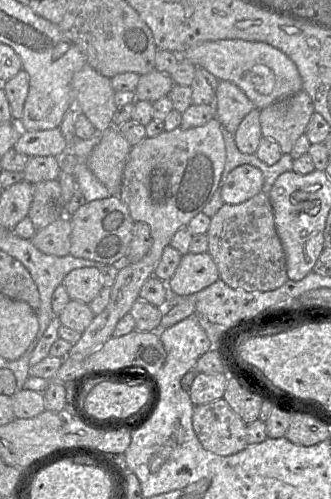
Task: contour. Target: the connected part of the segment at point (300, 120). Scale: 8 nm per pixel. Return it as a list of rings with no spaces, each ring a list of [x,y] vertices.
[[[302,90],[260,110],[262,137],[278,143],[283,154],[290,154],[314,113],[310,96]]]

